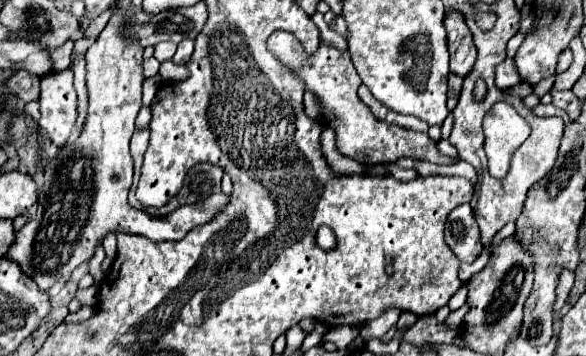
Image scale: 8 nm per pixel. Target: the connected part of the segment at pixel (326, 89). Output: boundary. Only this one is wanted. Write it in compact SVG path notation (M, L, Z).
M274 31L268 37L268 49L272 55L286 65L292 75L304 81L306 91L310 91L316 101L320 103L320 123L324 127L334 129L336 133L336 147L344 157L356 159L362 165L380 165L380 163L394 163L398 157L420 157L430 163L452 163L456 159L448 159L438 153L436 143L426 133L416 133L410 129L402 129L396 125L388 125L378 121L372 111L358 99L356 91L360 87L360 75L354 71L350 61L349 51L338 51L330 45L320 43L318 51L306 59L306 53L298 39L288 31Z

